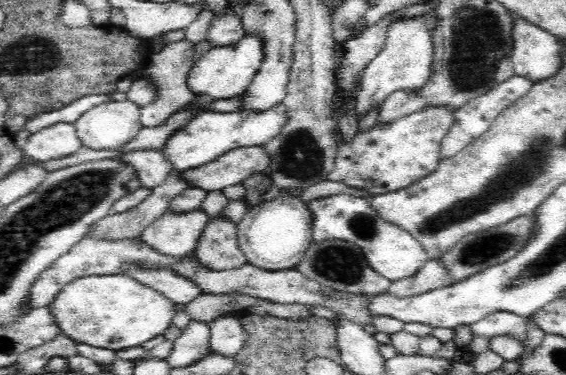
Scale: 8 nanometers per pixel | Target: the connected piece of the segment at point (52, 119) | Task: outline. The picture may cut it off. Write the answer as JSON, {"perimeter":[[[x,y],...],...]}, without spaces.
{"perimeter":[[[89,94],[75,100],[75,102],[65,106],[65,108],[55,110],[55,112],[47,112],[47,114],[37,116],[35,120],[29,120],[29,124],[27,124],[25,129],[35,133],[41,128],[47,128],[48,126],[53,126],[53,124],[74,122],[79,120],[85,112],[93,110],[95,106],[111,104],[114,101],[109,94]]]}

